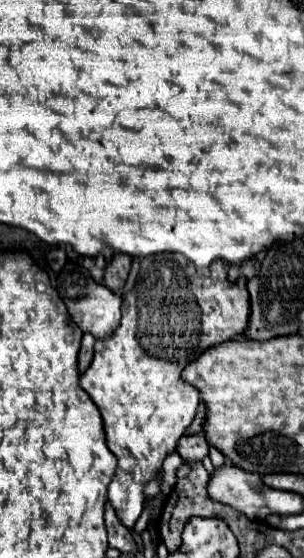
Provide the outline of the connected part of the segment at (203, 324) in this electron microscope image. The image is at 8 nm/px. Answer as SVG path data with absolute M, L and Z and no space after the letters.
M151 255L139 261L135 287L123 297L123 319L119 331L115 331L115 337L95 343L95 357L79 379L81 387L99 407L107 445L119 459L107 497L127 529L133 529L143 511L145 485L157 477L163 459L177 449L177 441L185 435L197 415L199 391L181 381L181 371L205 353L207 347L239 339L239 335L247 331L249 319L251 299L243 277L237 283L229 283L225 271L219 269L213 269L211 277L201 277L197 275L195 265L183 255Z

